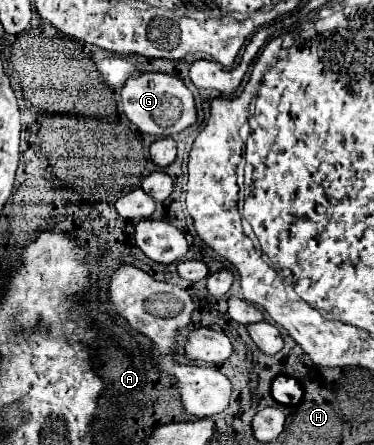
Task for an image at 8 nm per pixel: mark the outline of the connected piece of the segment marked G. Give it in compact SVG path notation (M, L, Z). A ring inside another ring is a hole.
M144 72L140 76L128 78L122 88L122 110L126 118L134 126L138 126L138 130L160 138L182 132L196 122L196 106L192 92L178 76L166 72Z

